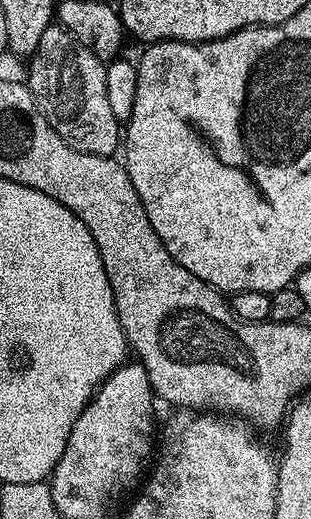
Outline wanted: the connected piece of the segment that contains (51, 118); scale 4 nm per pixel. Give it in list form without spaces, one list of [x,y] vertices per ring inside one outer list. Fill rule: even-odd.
[[[50,25],[31,63],[27,78],[29,92],[41,116],[53,126],[55,133],[77,151],[112,156],[116,147],[118,150],[123,131],[115,113],[111,113],[103,60],[95,57],[92,49],[83,46],[66,27]]]

